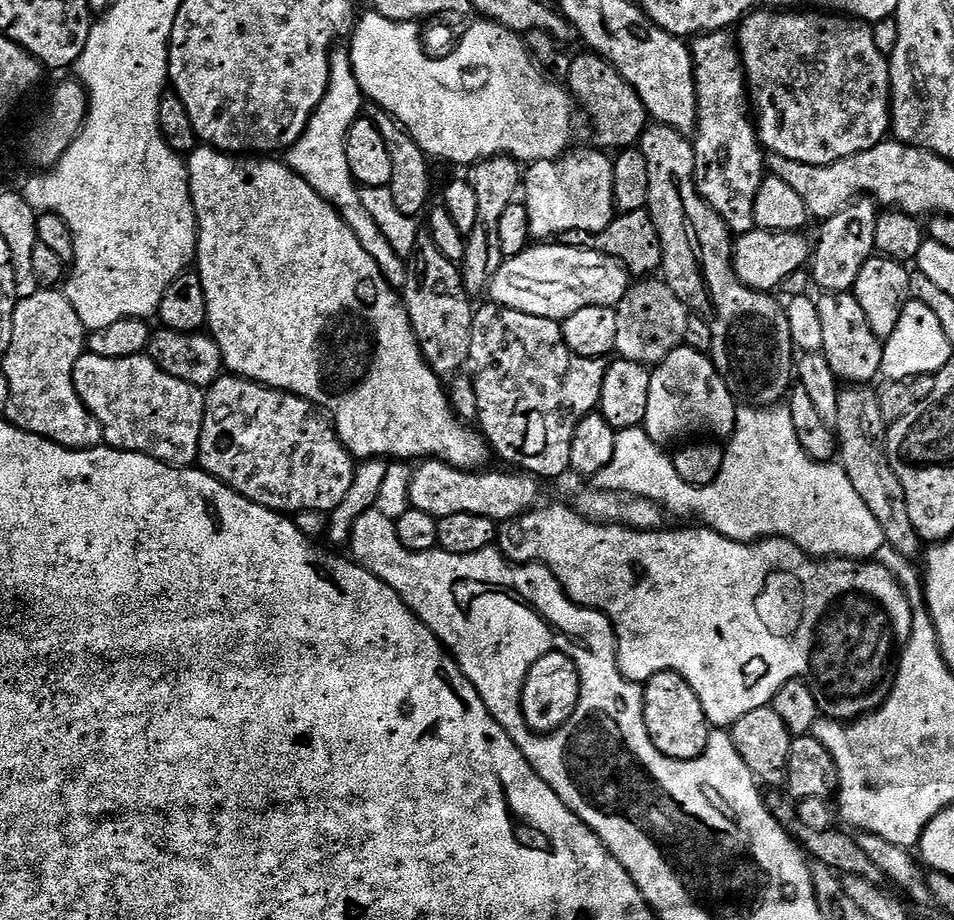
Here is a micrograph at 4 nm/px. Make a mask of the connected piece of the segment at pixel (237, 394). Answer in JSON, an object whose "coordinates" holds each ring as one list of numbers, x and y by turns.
{"coordinates":[[231,374,221,375,207,389,198,464,203,471,209,472,214,479,221,480,226,487,233,488,247,500,281,514,333,512,349,493,357,467,353,456,336,437,336,429,330,426,315,404,295,396,293,392,265,388,253,380]]}

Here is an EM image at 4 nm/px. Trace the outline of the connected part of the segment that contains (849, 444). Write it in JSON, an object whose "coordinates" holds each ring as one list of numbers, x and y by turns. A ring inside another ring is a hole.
{"coordinates":[[872,386,841,387,838,398,838,418,834,421,834,431,838,437,838,463,846,470,858,498,870,506,870,514,878,518,882,526,885,545,891,551,909,558,916,558,922,547,918,530,910,522,910,510,906,507,906,490,898,482,892,463,888,461,888,425,882,418,880,394]]}

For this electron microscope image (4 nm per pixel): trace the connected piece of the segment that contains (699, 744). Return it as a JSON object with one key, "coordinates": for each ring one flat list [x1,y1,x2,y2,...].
{"coordinates":[[659,672,651,676,644,689,644,721,656,749,675,760,693,760,700,756,709,742,711,732,702,702,677,672]]}

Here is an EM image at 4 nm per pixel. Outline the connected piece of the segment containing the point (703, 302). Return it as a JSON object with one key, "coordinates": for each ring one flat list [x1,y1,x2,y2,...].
{"coordinates":[[652,122,644,129,638,147,646,158,646,166,650,166,652,171,647,211,652,213,652,221,662,242,664,283,670,286,670,290,674,290,674,294,680,293,680,284,684,284,684,268,688,268,680,266,680,258,682,252,692,252,692,258,696,258,696,310,712,325,714,342,710,359,717,372,728,383,728,388,737,401,758,408,779,405,794,387,794,345,785,305,779,304,775,295,759,292,744,284,736,273,736,268,732,265,733,233,728,231,726,222,722,222,719,214,700,197,696,189,696,150,693,141,685,133,670,126]]}

